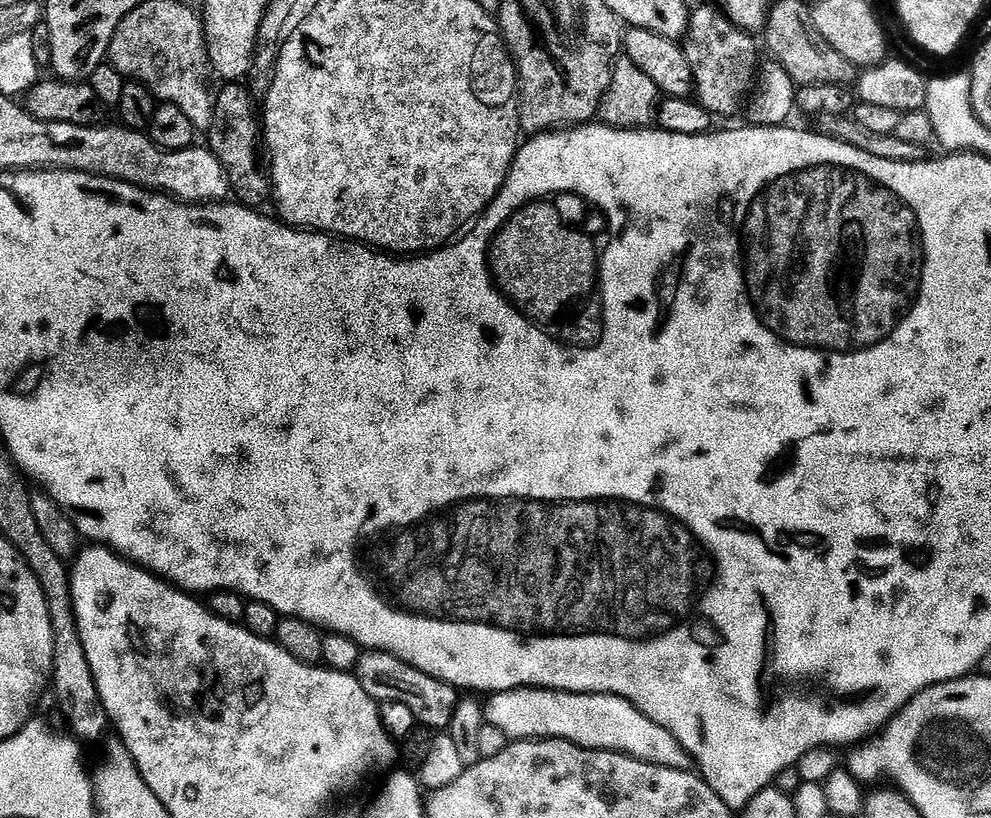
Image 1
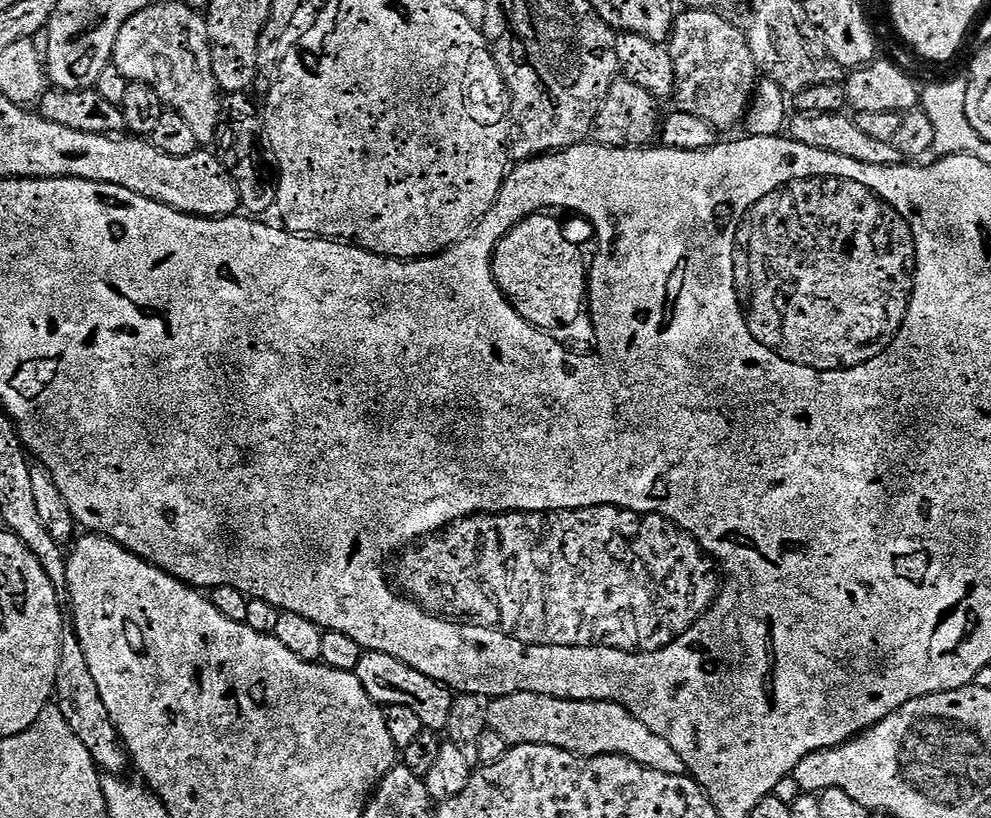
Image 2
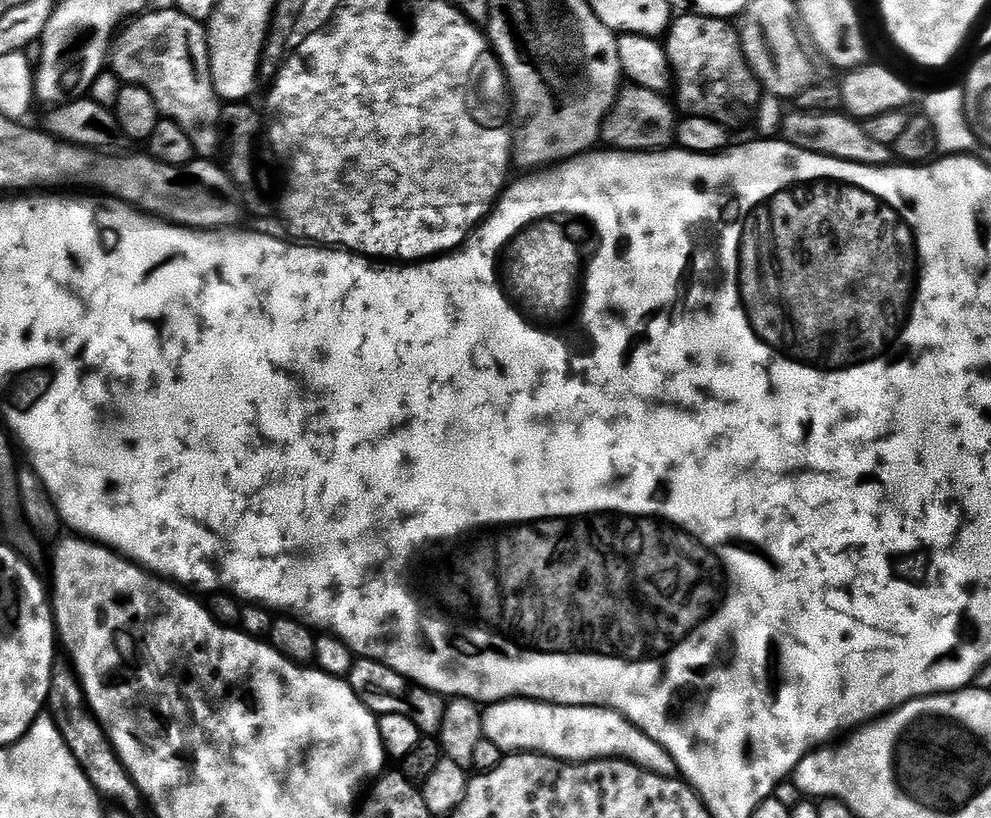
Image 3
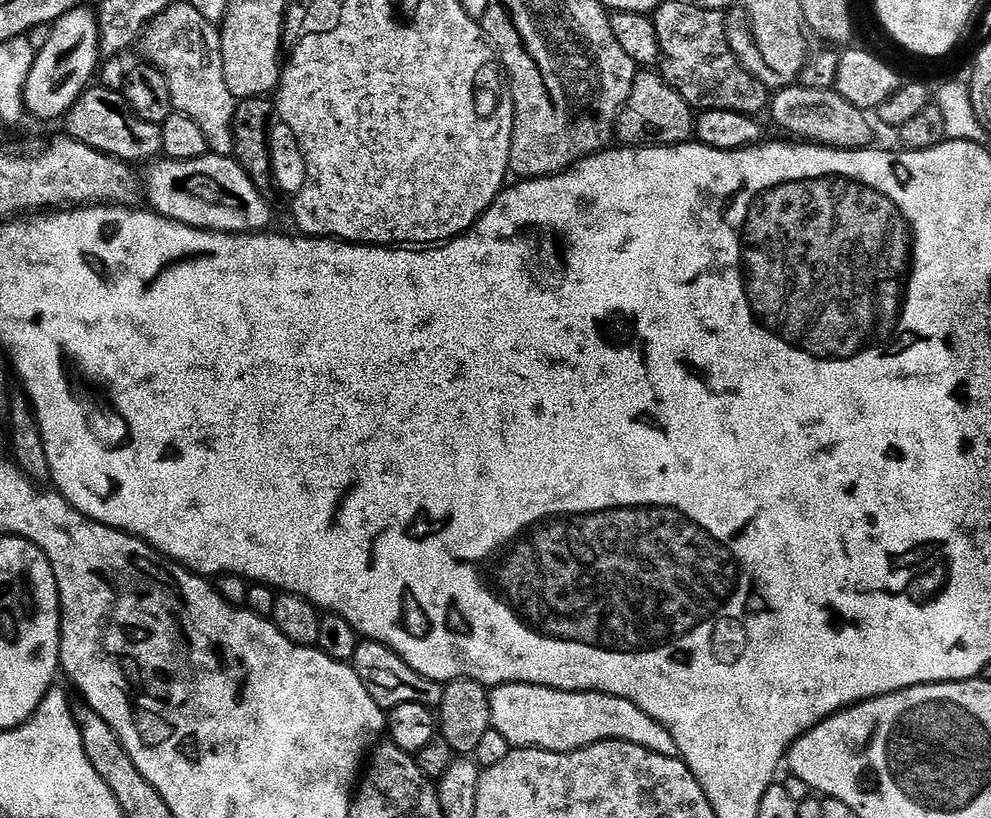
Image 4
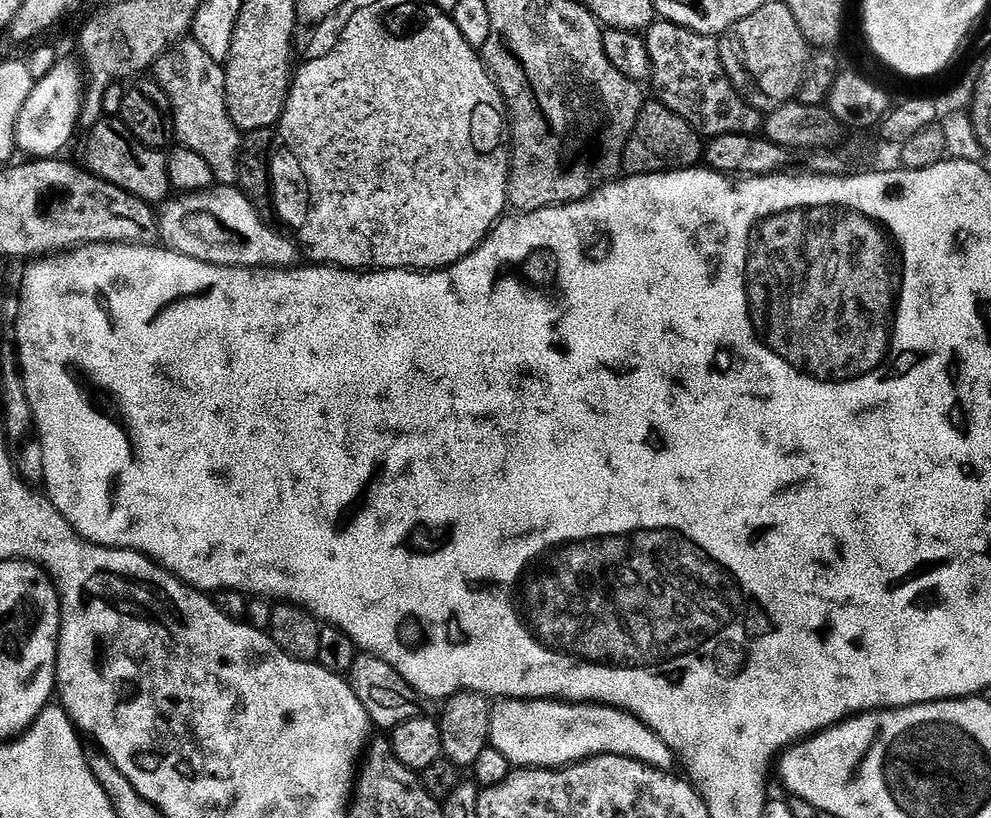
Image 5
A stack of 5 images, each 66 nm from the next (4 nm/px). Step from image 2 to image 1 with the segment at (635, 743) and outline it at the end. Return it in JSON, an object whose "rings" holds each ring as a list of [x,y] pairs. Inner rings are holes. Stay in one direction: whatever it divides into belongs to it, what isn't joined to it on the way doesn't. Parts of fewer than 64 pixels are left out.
{"rings":[[[519,688],[493,692],[484,704],[484,719],[498,726],[509,741],[565,740],[591,752],[622,752],[667,768],[687,769],[690,757],[664,728],[646,718],[629,700],[610,694],[555,692],[549,688]]]}

